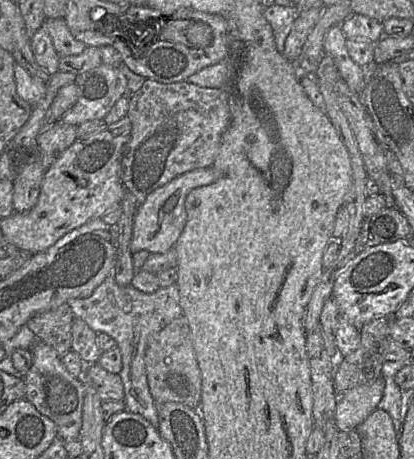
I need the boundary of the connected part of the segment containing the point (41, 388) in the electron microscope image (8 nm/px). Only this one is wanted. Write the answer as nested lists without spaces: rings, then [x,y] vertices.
[[[37,342],[30,349],[32,364],[29,370],[23,375],[25,383],[25,396],[34,407],[44,416],[51,419],[57,427],[57,436],[63,440],[78,440],[82,425],[82,409],[85,396],[83,382],[72,376],[61,361],[61,356],[49,345]]]

